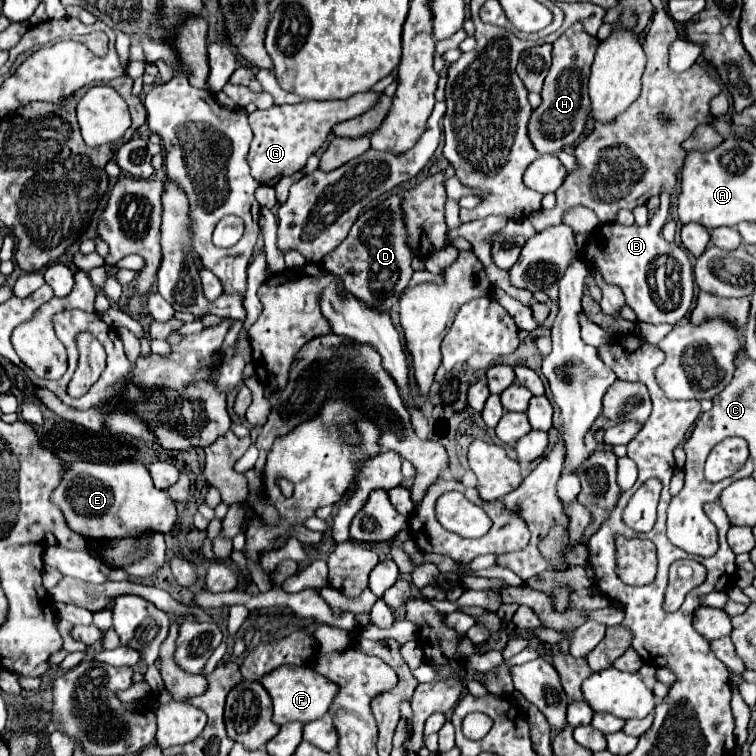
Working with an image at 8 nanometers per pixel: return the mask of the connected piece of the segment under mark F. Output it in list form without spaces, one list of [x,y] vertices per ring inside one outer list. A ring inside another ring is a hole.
[[[282,666],[276,668],[260,678],[260,684],[266,688],[266,692],[272,698],[274,704],[274,718],[272,722],[282,726],[286,722],[312,722],[322,718],[328,712],[328,706],[338,690],[334,682],[324,678],[322,674],[314,672],[310,666]]]

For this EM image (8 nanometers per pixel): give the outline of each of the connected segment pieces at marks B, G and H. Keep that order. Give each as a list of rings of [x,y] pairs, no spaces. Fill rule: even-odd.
[[[666,190],[660,192],[662,208],[658,208],[654,218],[646,226],[636,226],[636,224],[622,226],[618,222],[606,222],[600,228],[596,228],[582,250],[582,260],[592,270],[598,270],[606,284],[614,284],[622,288],[626,296],[626,304],[636,312],[638,322],[674,326],[684,318],[684,314],[692,306],[694,278],[686,250],[666,242],[660,234],[662,226],[668,220],[670,196],[672,194]],[[650,278],[654,278],[658,284],[656,292],[650,288]]]
[[[362,92],[346,100],[306,100],[300,104],[282,104],[248,114],[254,132],[254,140],[246,156],[252,178],[262,186],[276,186],[280,178],[302,170],[306,166],[306,160],[326,142],[334,124],[360,116],[366,112],[366,108],[370,108],[370,104],[374,104],[374,100],[378,100],[378,94]]]
[[[570,26],[552,46],[552,66],[544,80],[542,104],[534,108],[528,122],[528,138],[538,146],[540,154],[556,154],[564,146],[574,144],[584,126],[586,116],[590,114],[590,98],[586,96],[586,80],[590,78],[590,64],[598,48],[598,38],[592,38],[584,32],[582,26]],[[554,136],[556,140],[550,140]]]

